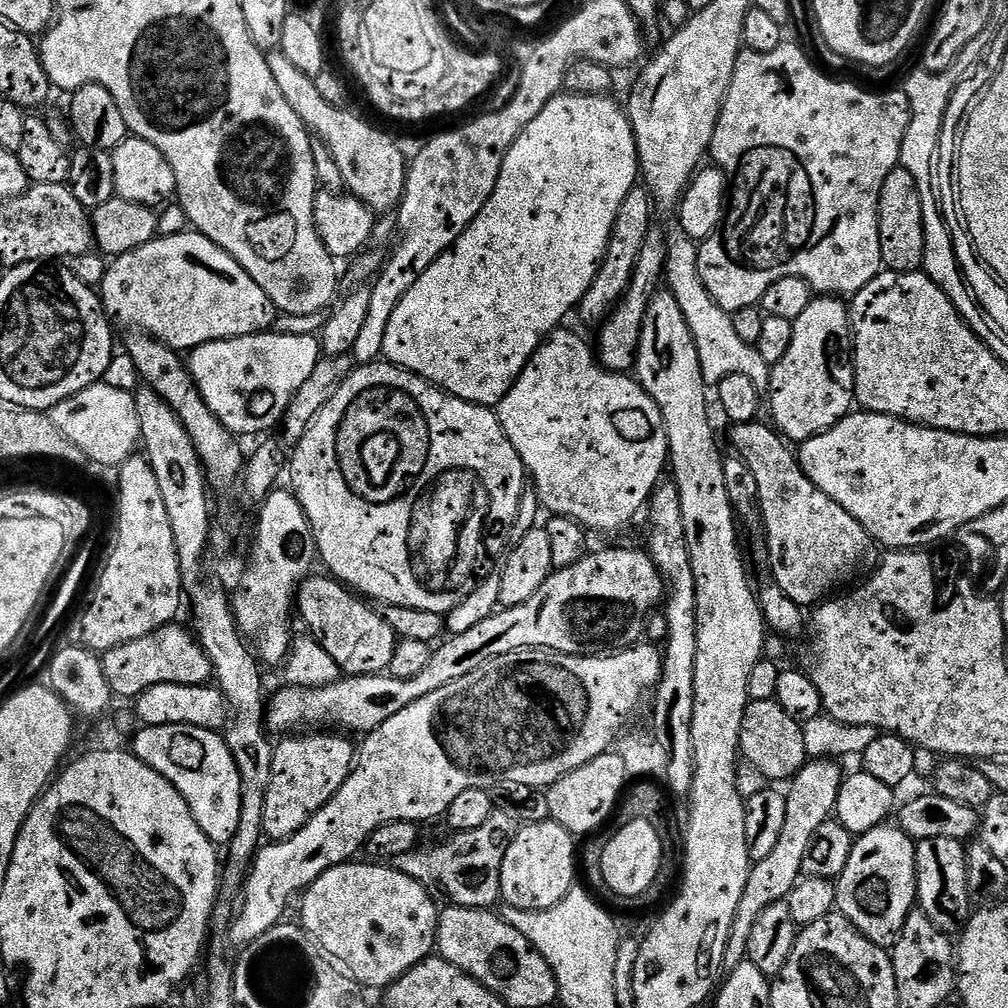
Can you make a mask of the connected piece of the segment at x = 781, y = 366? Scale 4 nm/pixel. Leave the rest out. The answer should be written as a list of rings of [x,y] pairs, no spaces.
[[[817,295],[810,306],[806,306],[806,310],[802,310],[802,314],[798,314],[798,318],[792,321],[790,350],[786,350],[786,358],[782,358],[782,362],[771,365],[768,373],[766,408],[772,411],[771,423],[788,442],[809,440],[849,415],[854,408],[855,394],[856,370],[849,305],[834,296]]]

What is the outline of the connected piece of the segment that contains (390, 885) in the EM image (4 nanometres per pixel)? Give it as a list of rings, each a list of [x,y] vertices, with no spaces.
[[[380,862],[356,863],[334,866],[308,885],[302,896],[304,901],[300,904],[298,920],[304,931],[337,965],[343,966],[357,984],[365,989],[384,990],[414,965],[433,955],[436,947],[437,901],[427,888],[402,874],[395,866],[385,866]]]

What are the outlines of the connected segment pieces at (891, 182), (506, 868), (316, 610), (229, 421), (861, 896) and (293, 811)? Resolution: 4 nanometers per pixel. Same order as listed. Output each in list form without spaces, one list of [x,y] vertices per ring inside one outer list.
[[[897,166],[882,182],[880,195],[880,241],[882,262],[890,272],[918,272],[924,266],[924,220],[918,183],[913,175]]]
[[[549,818],[537,824],[523,825],[502,858],[500,898],[509,908],[518,910],[546,910],[562,898],[577,883],[576,844],[571,832]]]
[[[309,575],[308,579],[300,586],[298,593],[298,616],[304,619],[304,624],[312,639],[316,640],[338,662],[341,673],[349,676],[375,676],[388,672],[390,658],[394,658],[394,650],[398,643],[396,631],[384,621],[383,615],[376,612],[359,595],[353,594],[345,585],[341,584],[335,578],[329,578],[327,575],[316,576]]]
[[[269,330],[204,343],[189,353],[188,365],[211,412],[225,429],[243,438],[268,432],[281,423],[291,400],[321,359],[322,349],[316,336],[278,334]]]
[[[892,822],[863,833],[853,843],[846,870],[835,881],[836,908],[870,942],[891,949],[900,936],[906,918],[917,907],[916,846],[902,829]]]
[[[312,730],[307,734],[292,734],[272,750],[272,777],[266,790],[266,806],[264,807],[264,834],[273,841],[286,840],[302,830],[310,822],[310,818],[346,782],[352,773],[358,752],[347,740],[349,737],[335,736],[332,730]]]

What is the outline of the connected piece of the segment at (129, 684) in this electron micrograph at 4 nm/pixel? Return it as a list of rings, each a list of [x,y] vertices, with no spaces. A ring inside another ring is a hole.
[[[179,623],[167,624],[142,638],[127,640],[103,653],[106,680],[113,697],[137,698],[159,683],[176,683],[182,686],[207,685],[213,679],[212,663],[204,647],[191,631],[179,628]]]

